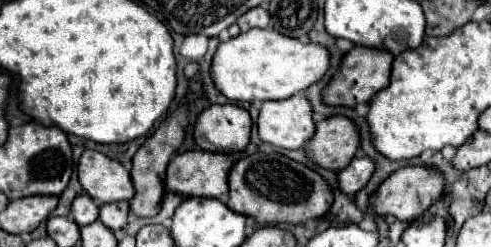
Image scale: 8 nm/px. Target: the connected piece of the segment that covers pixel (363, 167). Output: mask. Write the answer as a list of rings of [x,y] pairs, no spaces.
[[[358,155],[350,161],[350,165],[346,169],[340,171],[338,175],[338,181],[340,181],[340,187],[346,195],[356,195],[360,189],[366,187],[366,183],[370,181],[370,177],[374,175],[376,171],[376,165],[374,165],[374,159],[366,157],[366,155]]]

